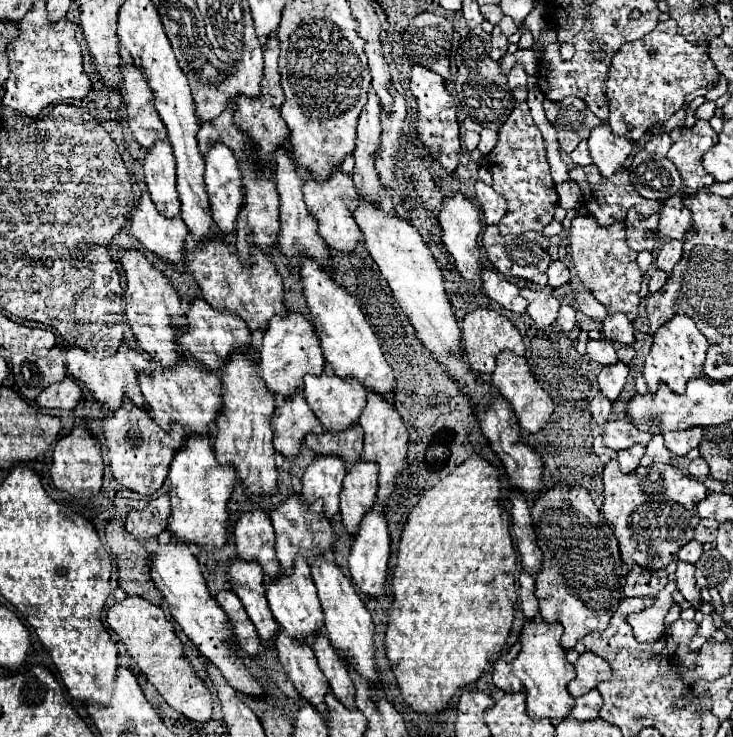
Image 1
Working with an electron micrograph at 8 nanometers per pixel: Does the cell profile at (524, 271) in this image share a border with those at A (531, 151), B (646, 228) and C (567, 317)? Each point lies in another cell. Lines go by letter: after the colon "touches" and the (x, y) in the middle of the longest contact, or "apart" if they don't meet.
A: touches (514, 234)
B: apart
C: apart

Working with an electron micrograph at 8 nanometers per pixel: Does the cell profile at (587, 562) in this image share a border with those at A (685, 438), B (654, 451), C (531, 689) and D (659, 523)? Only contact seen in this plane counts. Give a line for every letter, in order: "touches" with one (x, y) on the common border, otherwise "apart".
A: apart
B: apart
C: touches (561, 626)
D: touches (615, 537)

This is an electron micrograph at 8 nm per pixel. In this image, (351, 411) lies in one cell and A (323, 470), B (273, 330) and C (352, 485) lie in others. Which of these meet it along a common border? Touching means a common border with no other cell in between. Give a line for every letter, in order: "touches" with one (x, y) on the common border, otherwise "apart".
A: apart
B: touches (309, 373)
C: apart

